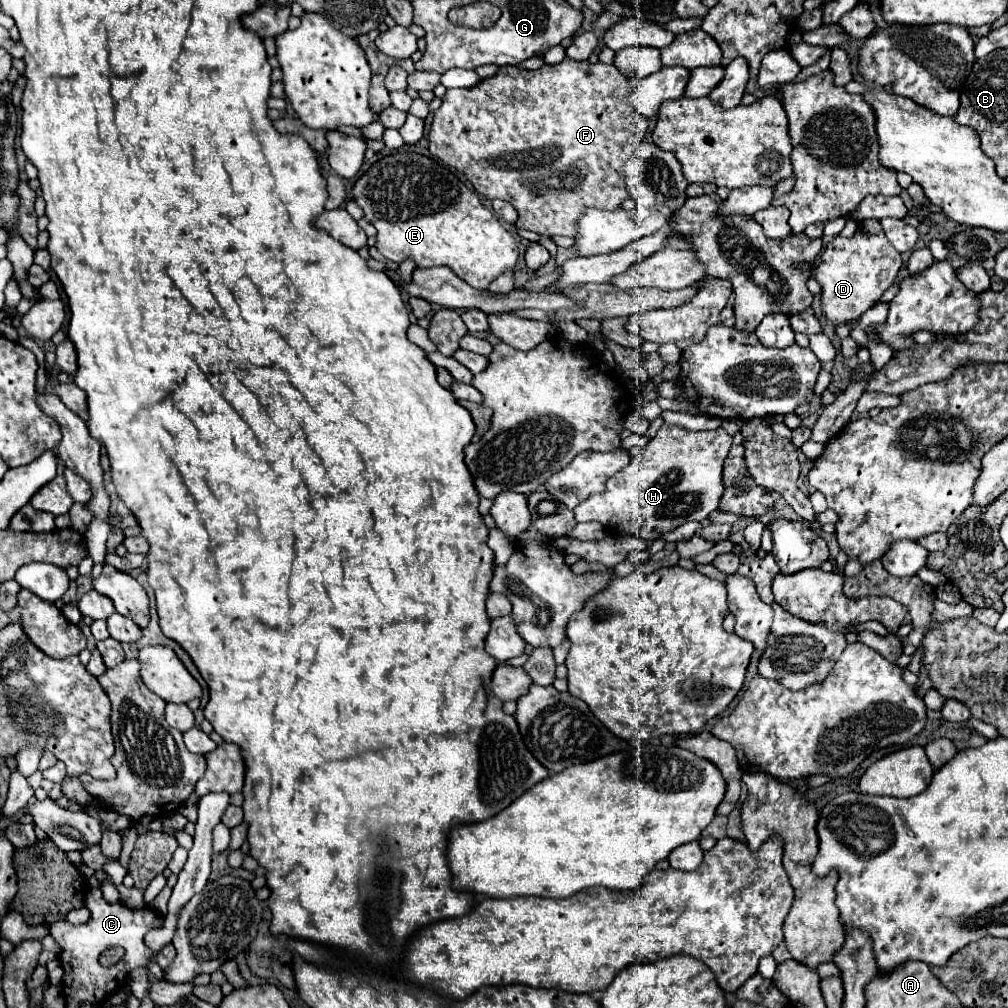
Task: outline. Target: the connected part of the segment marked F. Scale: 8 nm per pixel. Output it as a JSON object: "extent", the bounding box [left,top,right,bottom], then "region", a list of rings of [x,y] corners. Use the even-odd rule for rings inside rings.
{"extent":[429,58,649,238],"region":[[[565,58],[559,64],[543,64],[539,70],[523,70],[521,66],[501,66],[499,72],[493,78],[485,78],[479,84],[475,84],[473,88],[448,89],[443,96],[443,104],[435,110],[433,114],[433,126],[429,130],[429,152],[433,156],[437,156],[443,164],[453,166],[457,172],[465,174],[465,178],[473,184],[473,188],[483,194],[485,198],[499,198],[509,202],[519,218],[515,222],[517,228],[521,230],[531,230],[537,234],[545,234],[545,236],[569,236],[575,238],[577,234],[577,222],[583,216],[583,210],[587,208],[599,208],[599,210],[617,210],[621,206],[621,202],[627,198],[627,190],[625,190],[625,180],[623,174],[619,172],[621,162],[625,162],[627,158],[631,158],[631,154],[635,154],[637,144],[645,138],[647,126],[649,122],[637,114],[635,110],[631,110],[631,106],[627,104],[627,96],[631,94],[631,90],[635,88],[635,78],[627,78],[623,76],[615,66],[607,66],[603,62],[591,64],[589,60],[583,62],[575,62],[571,58]]]}

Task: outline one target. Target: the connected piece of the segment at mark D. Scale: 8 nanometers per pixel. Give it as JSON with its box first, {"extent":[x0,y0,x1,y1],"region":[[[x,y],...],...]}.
{"extent":[813,220,901,324],"region":[[[879,220],[859,222],[859,228],[853,238],[835,236],[825,246],[821,262],[813,272],[815,280],[823,288],[821,302],[829,322],[843,324],[857,320],[895,282],[899,268],[901,268],[901,254],[887,242]]]}

